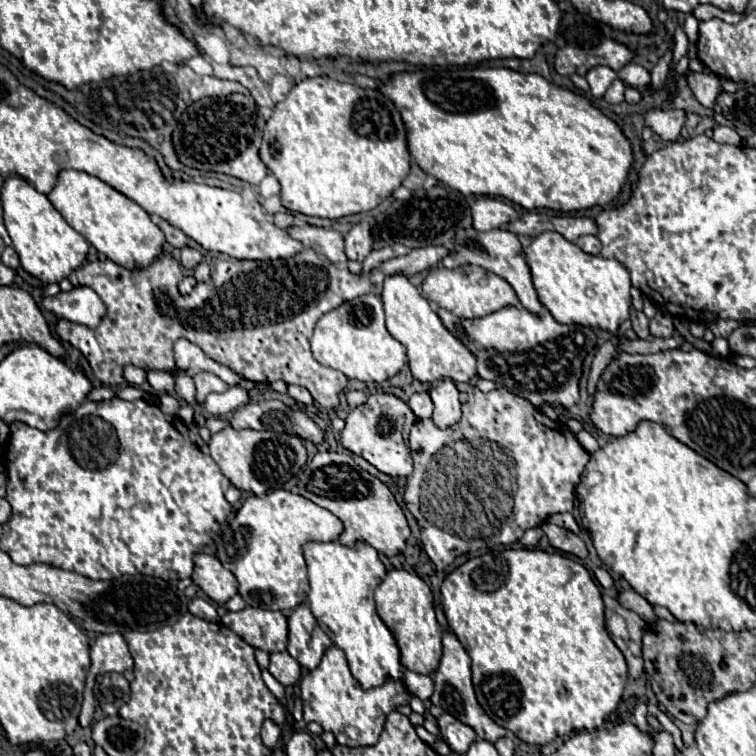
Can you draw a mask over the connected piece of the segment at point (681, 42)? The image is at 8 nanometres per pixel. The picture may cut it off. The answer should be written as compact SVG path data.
M678 26L676 28L676 48L674 48L674 56L670 60L670 66L674 66L686 54L686 50L688 50L688 38L686 38L684 30Z

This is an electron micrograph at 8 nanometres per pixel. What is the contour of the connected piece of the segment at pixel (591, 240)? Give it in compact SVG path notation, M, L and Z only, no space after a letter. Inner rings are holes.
M580 236L576 244L588 254L600 254L600 240L596 236Z

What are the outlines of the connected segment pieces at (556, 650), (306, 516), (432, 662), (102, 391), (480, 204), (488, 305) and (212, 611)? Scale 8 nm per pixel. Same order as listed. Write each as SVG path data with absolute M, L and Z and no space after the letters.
M526 548L488 552L484 556L470 558L462 566L458 566L454 572L446 574L446 578L442 582L442 608L448 618L450 628L454 630L454 634L466 648L468 656L472 658L472 682L474 682L474 690L476 690L476 698L478 698L480 706L496 724L514 732L520 740L524 740L528 744L544 746L544 744L552 742L556 736L570 734L574 730L596 730L616 710L616 706L622 698L624 686L628 682L626 660L624 660L620 648L608 636L608 630L604 626L604 602L602 602L600 588L596 586L590 572L580 562L574 562L572 558L560 556L556 552L526 550Z
M274 490L264 496L250 496L238 508L234 520L230 522L234 532L234 540L220 542L216 550L218 560L226 570L230 570L238 580L238 594L248 606L264 608L264 610L292 610L308 596L308 576L306 576L306 562L302 558L302 544L308 540L316 542L334 542L342 534L342 522L328 510L316 506L314 502L292 494L288 490Z
M392 570L376 586L374 600L378 616L396 636L402 666L418 674L436 672L442 658L442 630L436 622L430 588L416 574L410 574L406 570Z
M100 386L100 388L94 388L90 394L88 394L88 400L94 400L94 402L102 402L102 400L110 400L116 396L116 388L112 386Z
M480 196L472 206L472 216L474 216L474 222L472 222L474 228L488 232L488 230L502 228L504 224L514 222L518 218L518 212L502 200Z
M472 264L458 266L452 270L444 266L432 268L422 282L422 296L438 304L440 308L446 308L458 318L482 318L504 306L518 306L516 292L512 290L512 286L508 286L508 282L504 282L504 278Z
M198 596L190 600L188 610L190 610L194 616L204 618L204 620L210 620L210 622L218 622L218 620L220 620L218 614L216 614L216 608L214 608L210 602L206 602L204 598L198 598Z

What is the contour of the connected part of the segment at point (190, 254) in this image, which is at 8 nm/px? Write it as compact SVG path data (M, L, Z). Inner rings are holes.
M184 246L182 248L182 258L180 258L180 262L182 262L182 266L184 268L194 268L198 262L202 260L202 254L200 254L200 250L196 250L196 248L190 248L190 246Z

